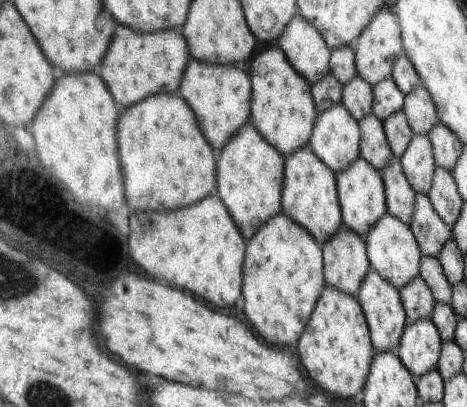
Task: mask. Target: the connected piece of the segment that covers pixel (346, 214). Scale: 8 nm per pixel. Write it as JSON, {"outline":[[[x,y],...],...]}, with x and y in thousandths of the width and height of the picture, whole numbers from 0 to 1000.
{"outline":[[[771,383],[741,420],[722,425],[722,455],[737,555],[784,587],[801,553],[829,526],[818,423],[801,415],[799,405]]]}

